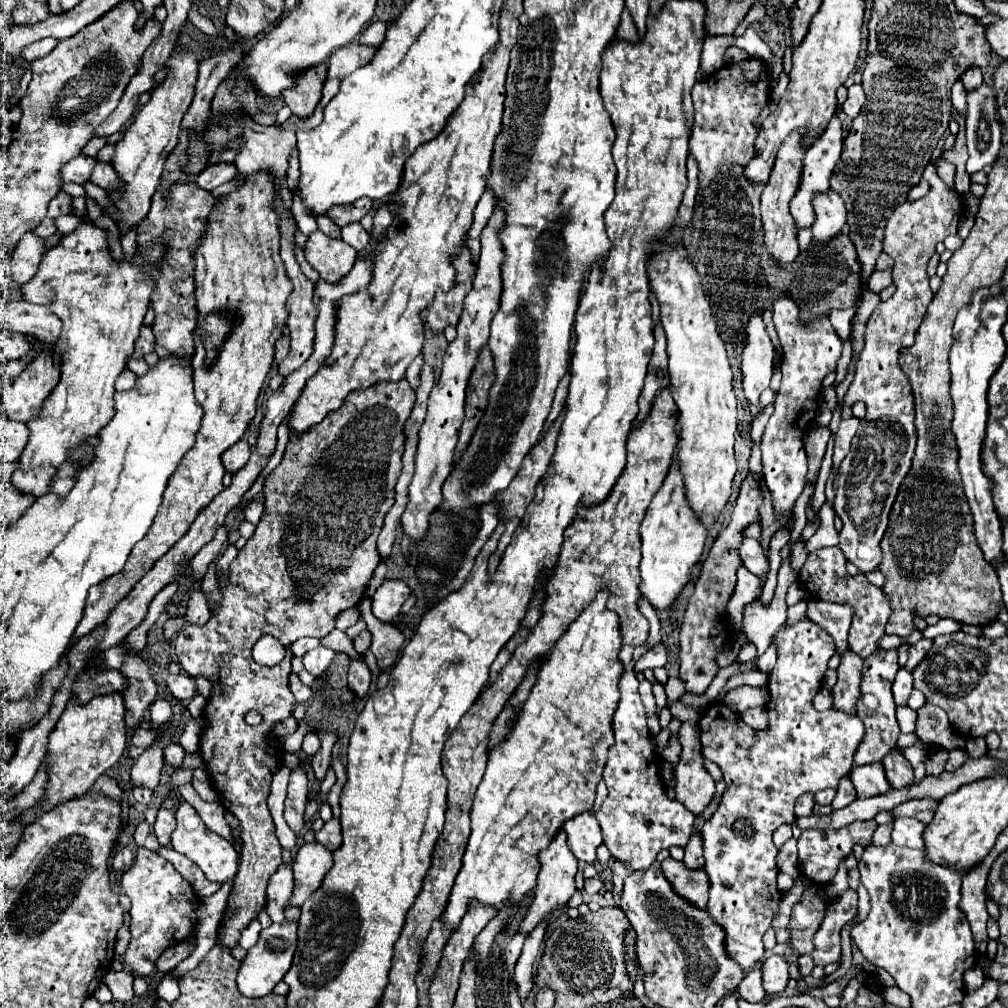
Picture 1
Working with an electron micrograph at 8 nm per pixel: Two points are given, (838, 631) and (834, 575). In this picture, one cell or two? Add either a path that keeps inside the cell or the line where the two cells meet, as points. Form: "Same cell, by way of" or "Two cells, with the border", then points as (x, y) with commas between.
Two cells, with the border (809, 598), (851, 606), (853, 617), (850, 630), (848, 631), (848, 647)

